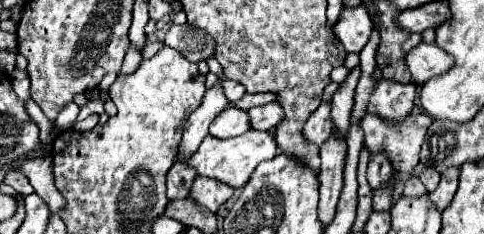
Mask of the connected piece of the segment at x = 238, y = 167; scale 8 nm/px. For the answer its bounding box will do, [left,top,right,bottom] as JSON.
[187,129,277,189]

